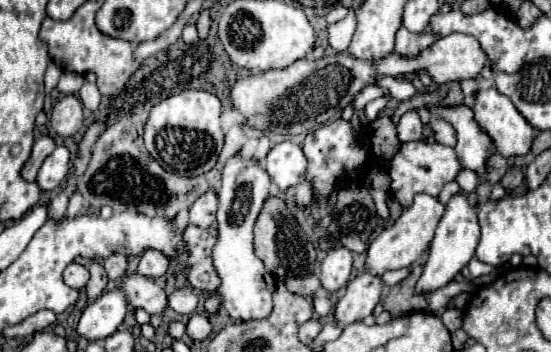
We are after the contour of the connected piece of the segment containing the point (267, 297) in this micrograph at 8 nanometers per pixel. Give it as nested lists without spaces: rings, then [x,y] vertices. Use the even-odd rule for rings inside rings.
[[[235,153],[225,163],[217,211],[219,241],[213,247],[213,265],[221,277],[221,287],[217,289],[217,293],[223,299],[223,309],[237,321],[263,319],[273,309],[271,295],[275,291],[275,279],[265,271],[263,263],[253,253],[253,227],[263,203],[269,197],[269,185],[271,177],[263,169],[261,161]]]

